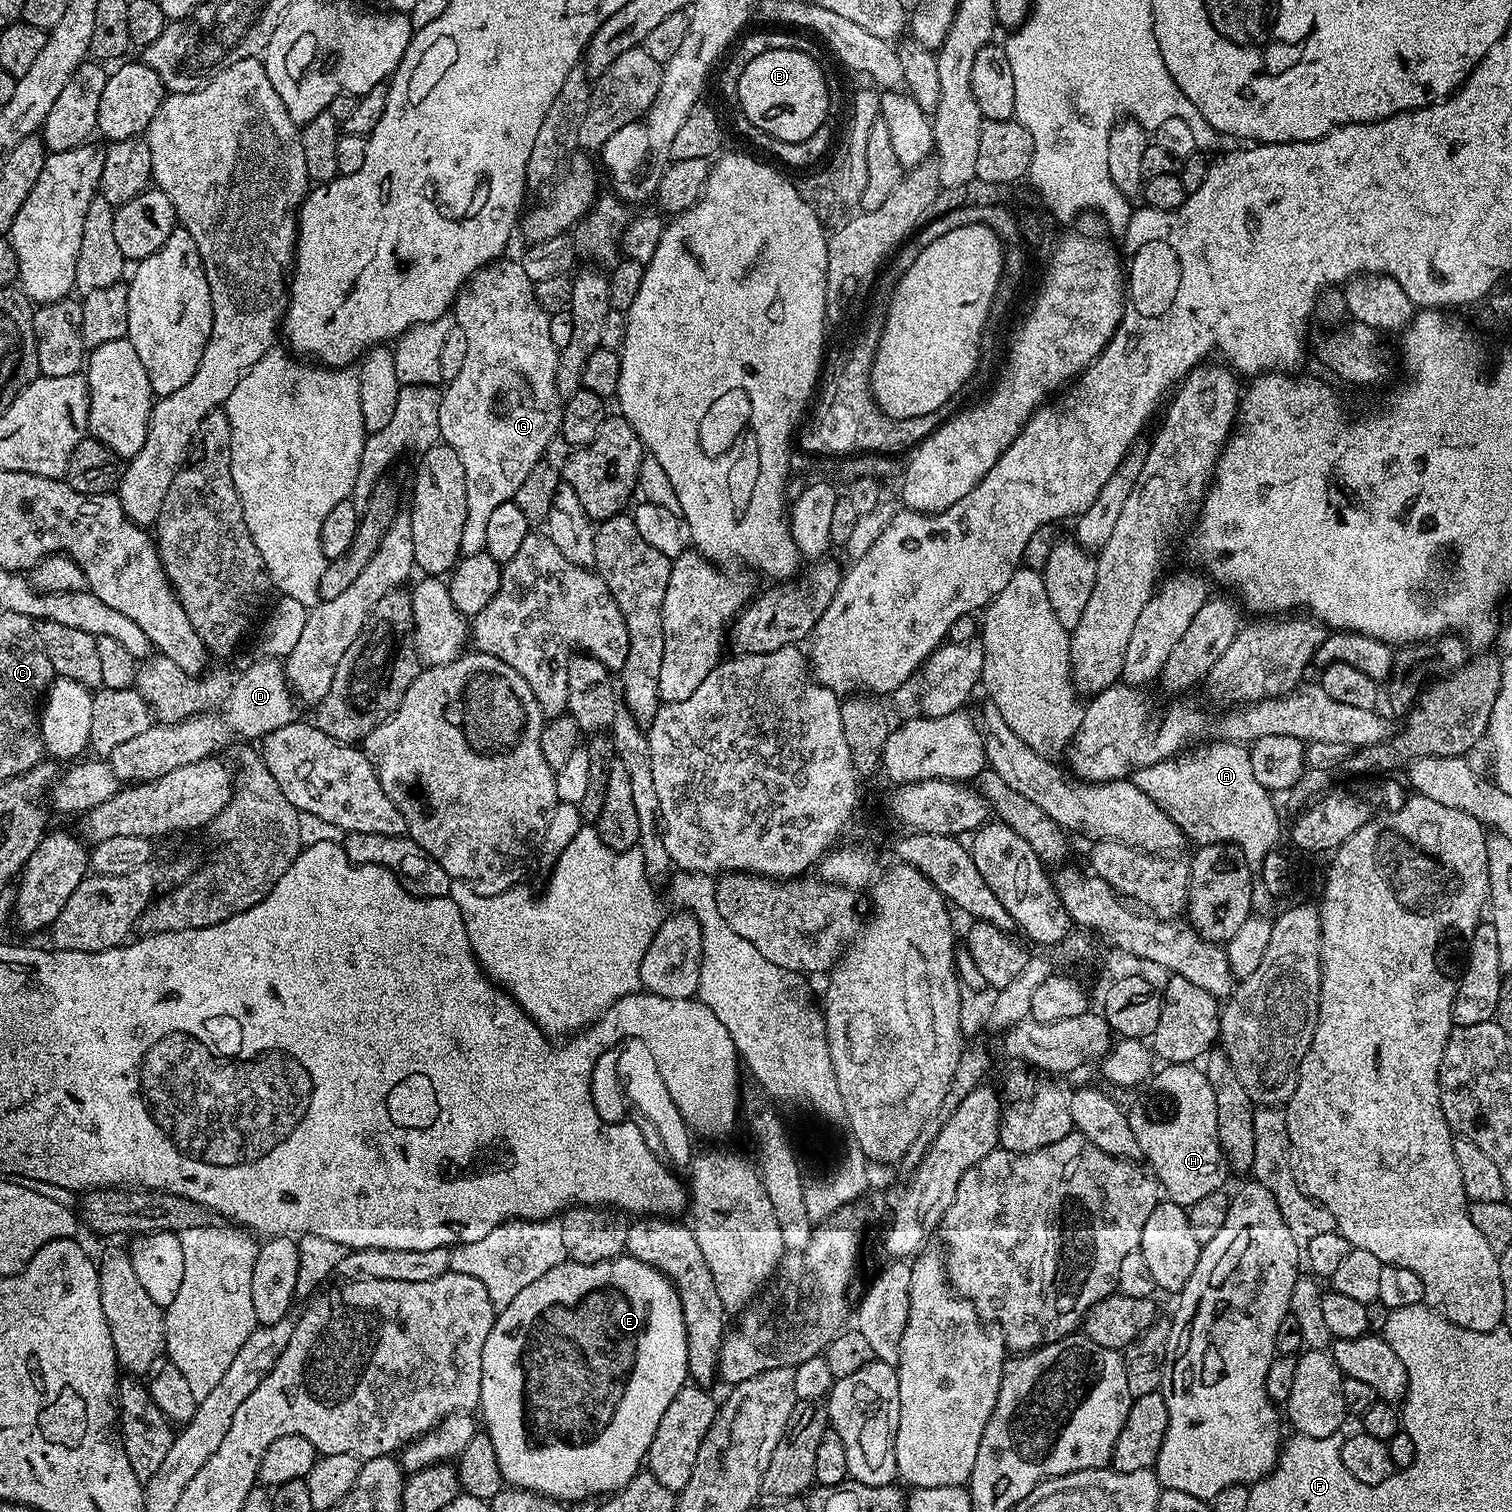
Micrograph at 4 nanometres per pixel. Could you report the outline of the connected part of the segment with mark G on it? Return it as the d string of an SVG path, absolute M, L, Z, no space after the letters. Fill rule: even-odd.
M508 259L493 260L485 268L480 268L476 271L468 279L467 284L461 288L459 296L454 301L455 327L460 328L466 334L466 362L462 362L462 370L458 370L455 378L447 381L446 387L443 389L439 421L441 422L441 441L449 444L458 453L462 458L462 470L466 470L466 526L462 530L462 542L460 543L461 556L469 556L470 554L478 554L484 551L486 526L490 523L490 514L496 507L502 506L502 502L516 499L516 491L518 486L522 486L522 482L526 482L526 474L530 474L530 470L534 470L534 466L541 463L543 456L540 455L547 450L548 443L552 439L554 441L557 439L560 431L562 410L564 409L562 397L556 385L560 353L554 346L554 342L550 342L549 313L543 312L538 306L534 282L528 277L526 270L522 270L519 259Z

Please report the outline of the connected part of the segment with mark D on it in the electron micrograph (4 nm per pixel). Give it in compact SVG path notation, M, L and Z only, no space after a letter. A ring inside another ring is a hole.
M260 658L257 664L250 665L237 678L233 688L231 685L226 703L219 710L201 712L199 716L179 720L174 724L156 722L151 728L142 730L138 738L122 742L122 746L118 746L118 750L114 750L110 757L114 774L129 785L145 784L162 778L162 774L170 774L170 770L178 770L178 766L190 766L190 762L215 757L219 753L216 751L226 747L235 736L245 736L248 739L245 741L252 742L255 736L263 738L293 723L297 719L297 701L288 677L284 674L284 667L279 659Z

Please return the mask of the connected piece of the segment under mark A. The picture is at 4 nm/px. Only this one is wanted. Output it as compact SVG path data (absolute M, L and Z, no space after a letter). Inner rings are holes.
M1216 742L1213 748L1192 756L1189 760L1173 758L1163 760L1149 768L1135 773L1134 783L1161 808L1167 812L1181 828L1189 841L1201 844L1237 844L1253 866L1263 865L1265 858L1277 847L1280 840L1280 816L1276 813L1273 793L1263 788L1256 777L1257 765L1252 764L1252 756L1247 747L1232 742Z

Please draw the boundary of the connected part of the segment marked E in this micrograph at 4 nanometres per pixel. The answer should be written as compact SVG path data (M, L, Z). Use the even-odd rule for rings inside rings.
M627 1254L597 1264L565 1262L542 1274L538 1282L526 1286L510 1306L499 1309L490 1338L486 1338L482 1346L482 1390L478 1412L484 1415L483 1427L494 1442L498 1466L511 1487L524 1488L561 1502L588 1502L596 1498L592 1496L619 1492L641 1471L654 1430L658 1430L658 1422L662 1422L662 1414L666 1414L666 1406L674 1402L674 1394L678 1394L688 1379L688 1343L682 1302L676 1287L658 1269Z

